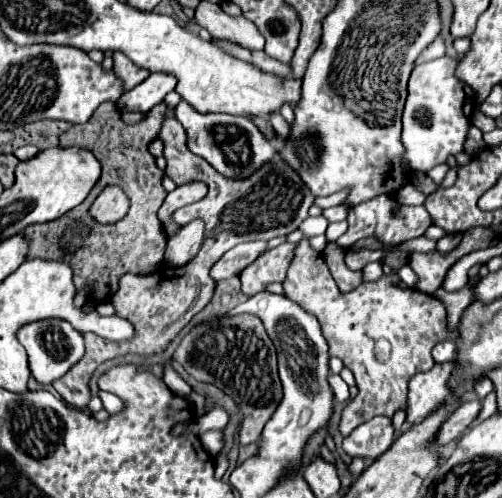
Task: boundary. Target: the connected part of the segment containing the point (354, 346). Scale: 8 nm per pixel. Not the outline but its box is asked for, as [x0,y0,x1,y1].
[282,239,461,437]

